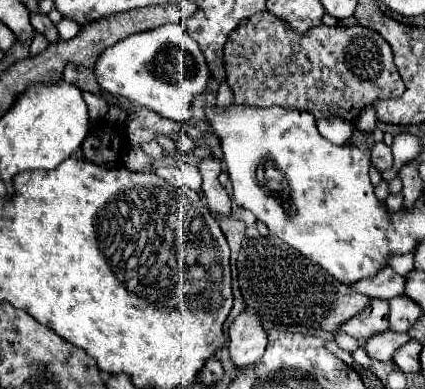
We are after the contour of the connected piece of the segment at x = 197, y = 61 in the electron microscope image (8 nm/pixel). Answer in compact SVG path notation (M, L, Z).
M165 24L165 26L153 28L153 30L133 34L121 42L117 42L117 46L109 46L95 62L95 76L97 76L97 84L107 94L125 98L137 106L157 112L163 118L185 124L191 118L191 100L199 92L203 92L207 86L209 68L207 68L207 62L205 62L205 56L201 52L199 44L189 36L187 28L183 24Z

